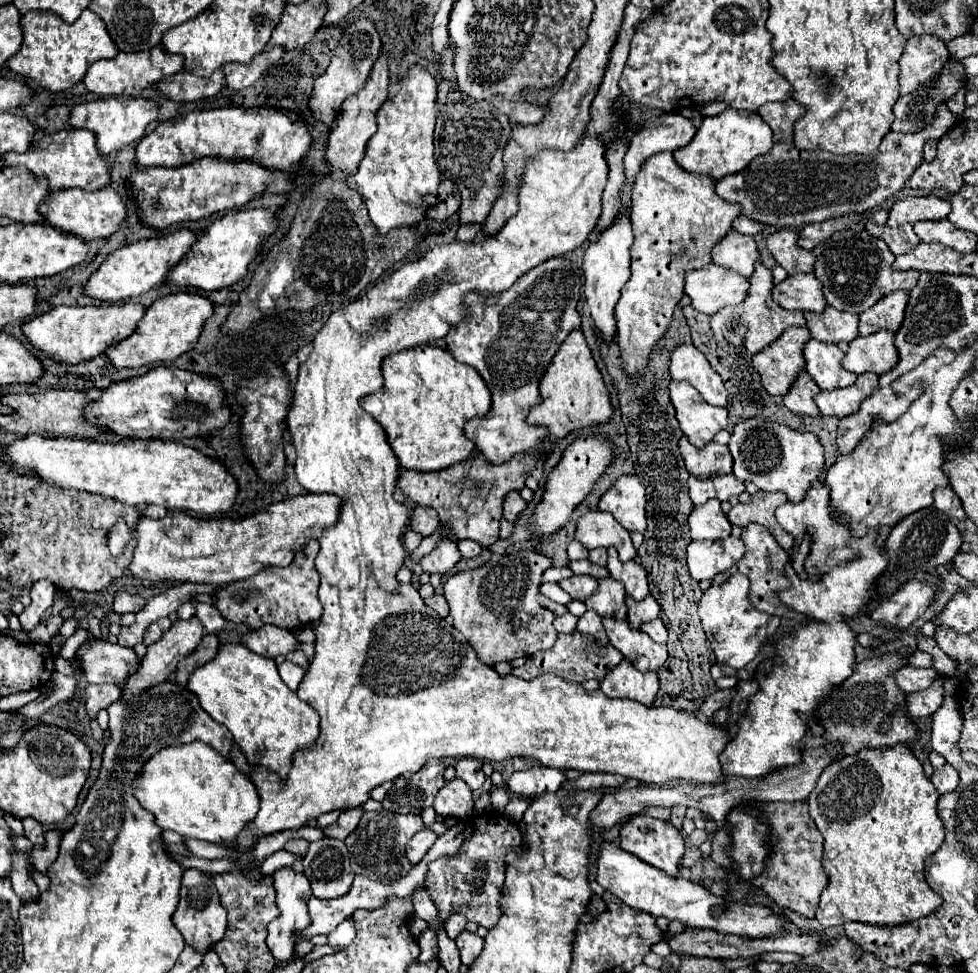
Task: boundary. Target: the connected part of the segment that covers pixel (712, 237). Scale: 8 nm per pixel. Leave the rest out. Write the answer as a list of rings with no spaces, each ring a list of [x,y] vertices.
[[[671,151],[653,155],[637,175],[631,209],[635,233],[631,277],[621,289],[621,299],[615,307],[621,359],[627,373],[643,373],[653,345],[667,331],[673,309],[685,295],[683,275],[711,263],[711,249],[733,231],[733,221],[741,217],[739,205],[717,197],[715,183],[707,173],[687,173],[675,163]]]

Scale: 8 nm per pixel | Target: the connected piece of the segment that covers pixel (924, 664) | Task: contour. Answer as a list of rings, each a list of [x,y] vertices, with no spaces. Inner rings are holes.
[[[917,649],[909,657],[909,665],[917,668],[930,668],[933,666],[933,658],[928,653]]]

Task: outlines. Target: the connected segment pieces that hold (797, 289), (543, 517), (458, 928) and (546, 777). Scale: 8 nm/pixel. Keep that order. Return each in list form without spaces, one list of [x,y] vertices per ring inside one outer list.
[[[797,273],[775,285],[773,299],[787,311],[811,311],[819,313],[827,307],[823,297],[823,285],[813,273]]]
[[[577,437],[567,451],[563,453],[561,463],[549,473],[549,479],[545,483],[545,495],[543,501],[537,505],[533,513],[533,527],[537,535],[553,535],[559,527],[565,525],[575,505],[579,505],[585,495],[591,491],[593,483],[605,473],[607,465],[611,463],[611,443],[603,437]]]
[[[455,913],[455,915],[451,915],[451,919],[447,919],[445,931],[451,939],[455,939],[457,933],[461,933],[465,929],[465,925],[467,925],[467,917],[463,917],[463,913]]]
[[[531,767],[527,771],[515,771],[509,777],[511,791],[519,795],[539,795],[539,793],[553,793],[559,791],[565,783],[565,773],[551,767]]]

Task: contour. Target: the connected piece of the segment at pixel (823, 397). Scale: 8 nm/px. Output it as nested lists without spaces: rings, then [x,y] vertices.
[[[863,373],[857,377],[855,385],[835,389],[835,391],[821,391],[815,397],[817,407],[821,409],[821,415],[827,417],[849,417],[859,411],[859,405],[871,397],[873,389],[877,389],[879,377],[875,373]]]

